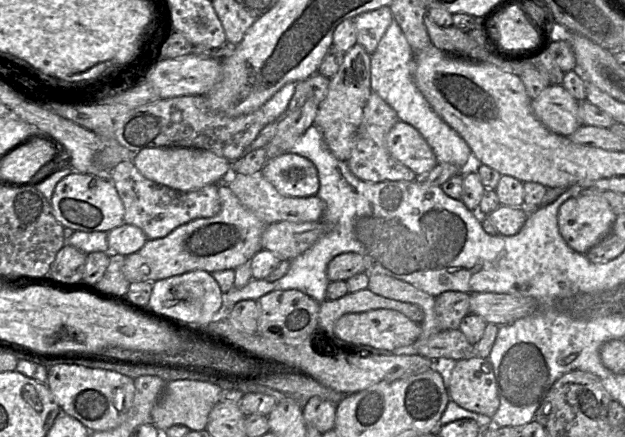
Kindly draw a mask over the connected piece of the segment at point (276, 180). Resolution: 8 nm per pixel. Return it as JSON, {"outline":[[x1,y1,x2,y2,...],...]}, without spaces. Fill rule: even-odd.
{"outline":[[286,152,268,159,261,174,282,195,309,197,319,190,316,166,296,153]]}

